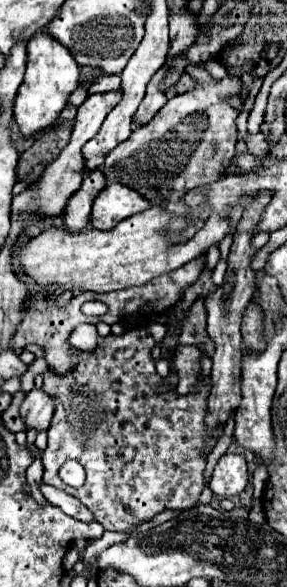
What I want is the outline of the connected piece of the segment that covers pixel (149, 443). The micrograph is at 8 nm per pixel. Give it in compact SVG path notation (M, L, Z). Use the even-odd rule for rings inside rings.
M131 329L119 337L99 337L99 345L91 353L79 351L81 361L75 371L67 375L45 373L43 389L55 397L55 415L47 431L49 443L43 451L43 483L65 489L77 497L107 531L125 533L135 525L149 523L161 511L181 511L197 505L205 487L203 473L207 455L223 435L223 425L219 425L213 435L209 435L209 427L205 425L211 381L205 381L201 373L197 375L197 385L187 395L177 395L175 387L165 393L157 391L165 379L157 373L151 359L153 347L155 341L147 329ZM67 459L79 461L87 471L87 479L79 489L65 485L57 475Z

